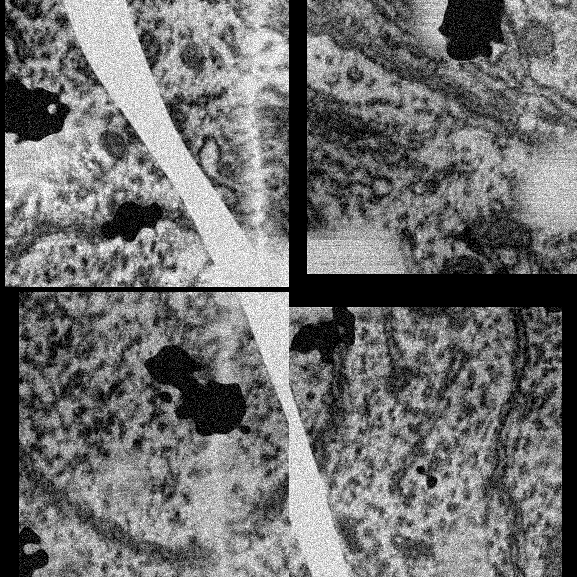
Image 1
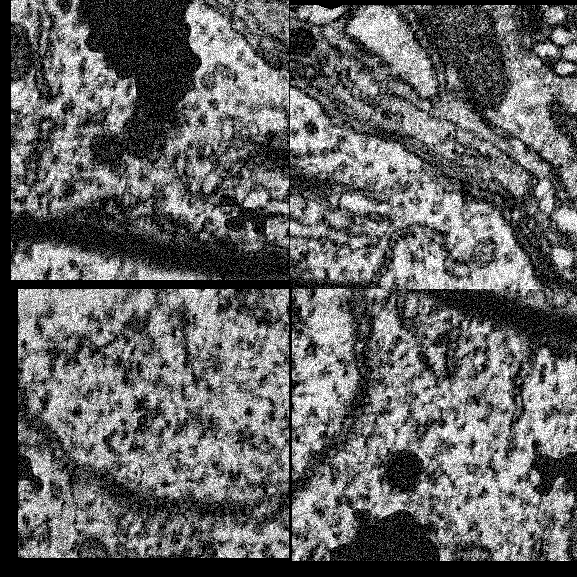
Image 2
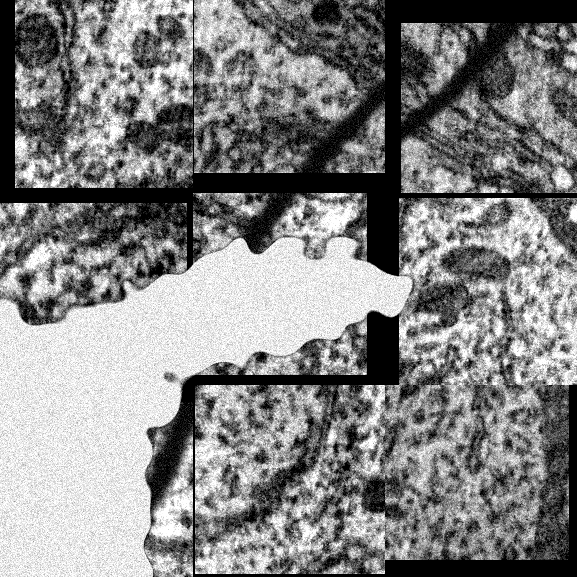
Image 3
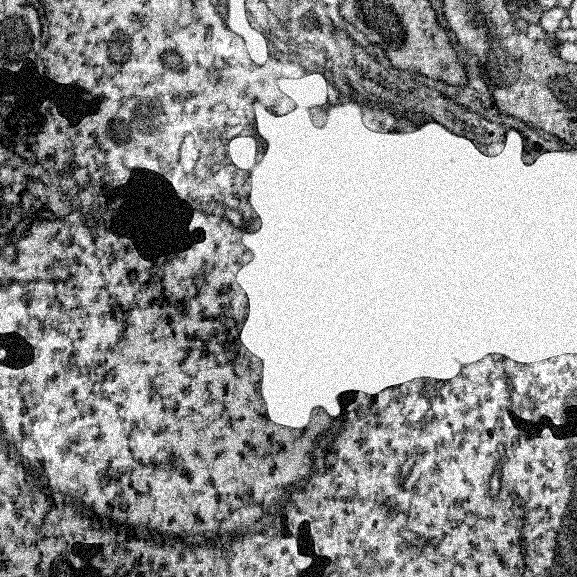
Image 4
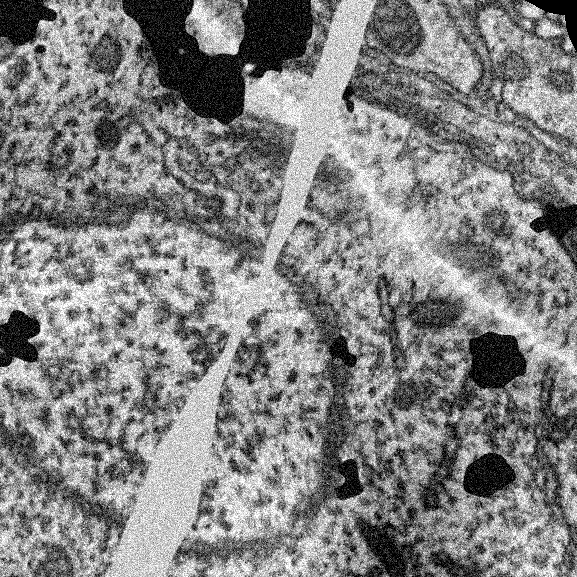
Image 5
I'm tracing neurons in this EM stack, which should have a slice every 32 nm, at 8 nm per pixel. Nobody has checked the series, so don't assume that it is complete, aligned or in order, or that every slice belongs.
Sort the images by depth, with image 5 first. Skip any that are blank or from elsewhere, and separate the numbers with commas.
5, 1, 4, 3, 2

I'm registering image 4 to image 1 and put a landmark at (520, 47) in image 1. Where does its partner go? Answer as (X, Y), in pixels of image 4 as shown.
(487, 78)

